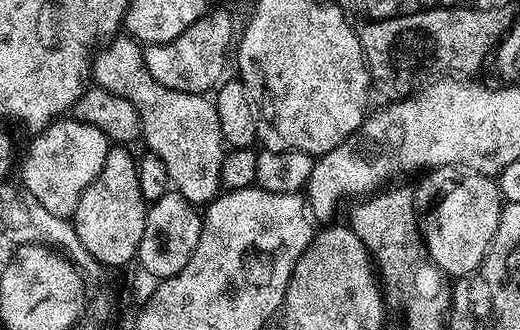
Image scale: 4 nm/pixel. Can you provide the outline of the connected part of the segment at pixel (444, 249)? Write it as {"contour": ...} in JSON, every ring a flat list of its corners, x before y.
{"contour":[[438,166,422,178,413,190,413,203,431,260,453,280,475,272,489,251,495,228,499,228,503,205,500,185,488,174,455,166]]}

